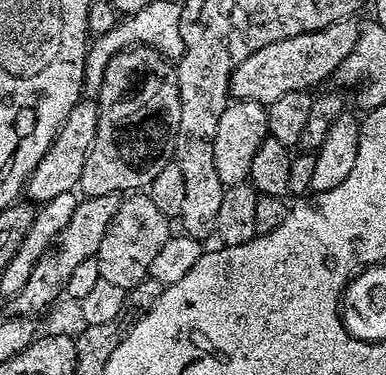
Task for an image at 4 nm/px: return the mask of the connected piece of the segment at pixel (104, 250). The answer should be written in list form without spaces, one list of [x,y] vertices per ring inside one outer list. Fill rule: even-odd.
[[[133,192],[121,198],[113,219],[105,228],[105,235],[99,240],[95,255],[97,267],[103,280],[115,284],[120,290],[128,291],[147,277],[150,259],[171,236],[170,215],[164,214],[151,201],[148,193]]]

